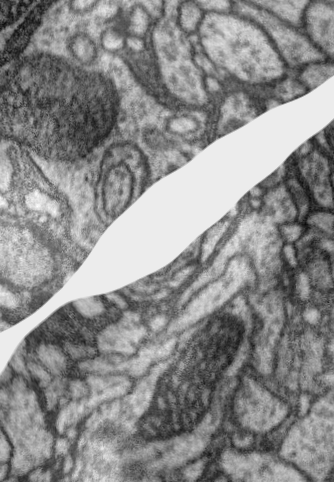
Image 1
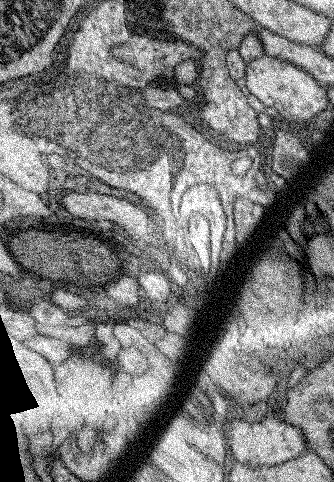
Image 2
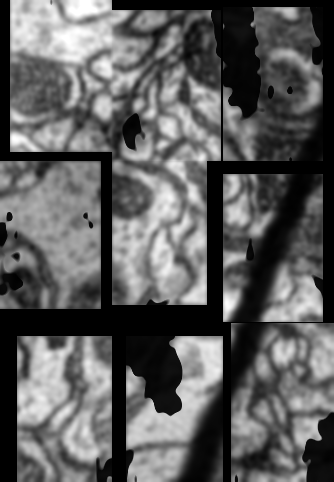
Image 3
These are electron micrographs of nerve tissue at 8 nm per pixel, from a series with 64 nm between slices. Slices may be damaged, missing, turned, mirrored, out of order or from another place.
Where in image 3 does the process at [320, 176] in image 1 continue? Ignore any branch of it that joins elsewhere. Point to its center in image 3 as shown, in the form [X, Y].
[52, 136]

